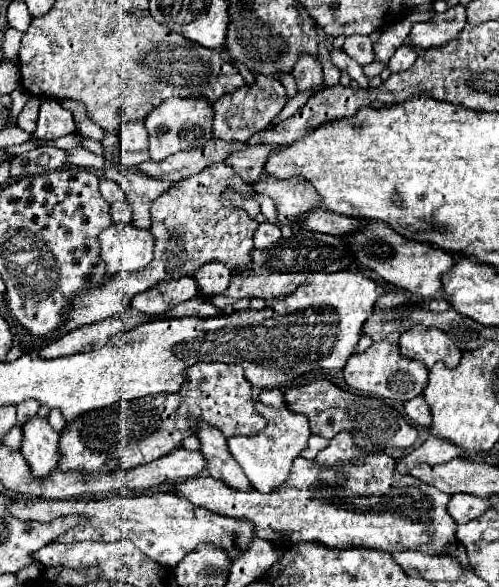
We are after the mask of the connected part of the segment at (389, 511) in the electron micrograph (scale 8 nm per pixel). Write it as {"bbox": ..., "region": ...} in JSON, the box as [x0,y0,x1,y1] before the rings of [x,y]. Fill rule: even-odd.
{"bbox":[175,452,459,556],"region":[[[385,452],[367,454],[359,462],[347,462],[347,466],[335,466],[335,470],[331,466],[319,466],[315,460],[295,458],[291,476],[273,494],[259,494],[257,490],[239,492],[211,476],[185,480],[175,486],[175,494],[221,516],[249,518],[255,524],[255,534],[275,544],[321,542],[329,548],[357,546],[391,554],[417,550],[433,556],[453,556],[459,548],[447,546],[455,542],[455,538],[449,538],[455,526],[445,508],[451,496],[419,482],[411,474],[397,474],[395,460]],[[441,522],[445,524],[443,536]]]}

